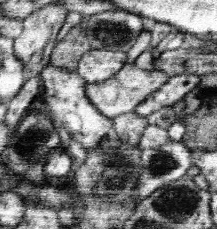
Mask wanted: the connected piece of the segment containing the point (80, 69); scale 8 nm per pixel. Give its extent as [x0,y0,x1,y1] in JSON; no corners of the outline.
[77,49,127,84]

